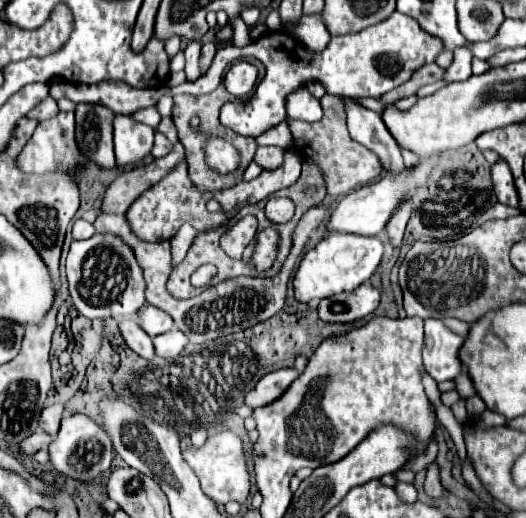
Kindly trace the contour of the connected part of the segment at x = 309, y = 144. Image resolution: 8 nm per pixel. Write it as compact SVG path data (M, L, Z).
M326 94L322 98L322 108L324 116L316 124L306 124L306 122L290 122L290 130L294 136L294 146L302 156L310 156L318 162L318 166L324 172L328 194L348 194L372 180L376 180L382 174L382 162L380 158L368 150L366 146L354 142L348 134L346 128L346 118L344 118L344 106L340 106L340 98Z

